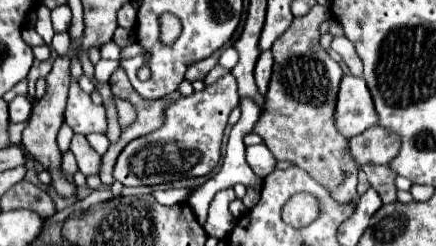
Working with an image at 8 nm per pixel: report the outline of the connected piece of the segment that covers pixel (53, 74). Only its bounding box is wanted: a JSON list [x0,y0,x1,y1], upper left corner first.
[23,57,77,197]

